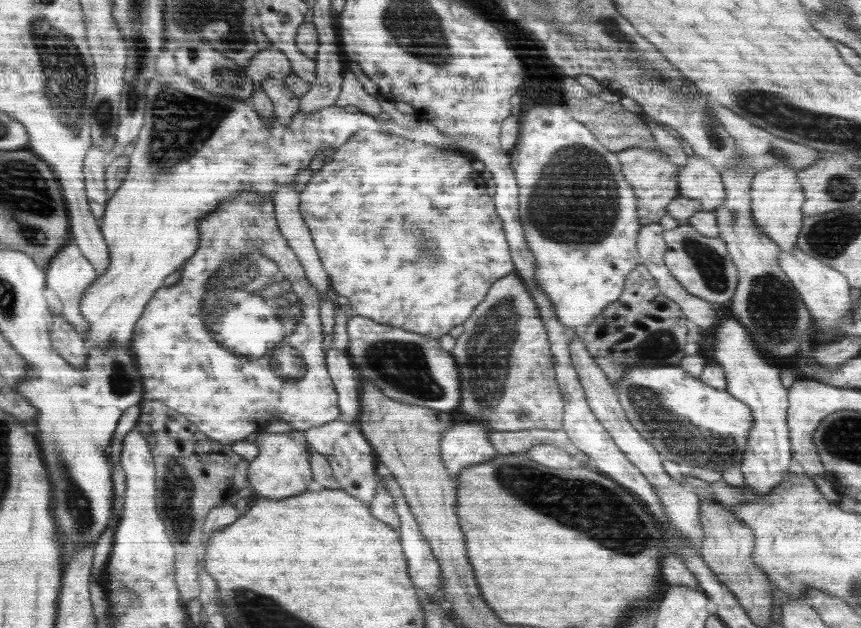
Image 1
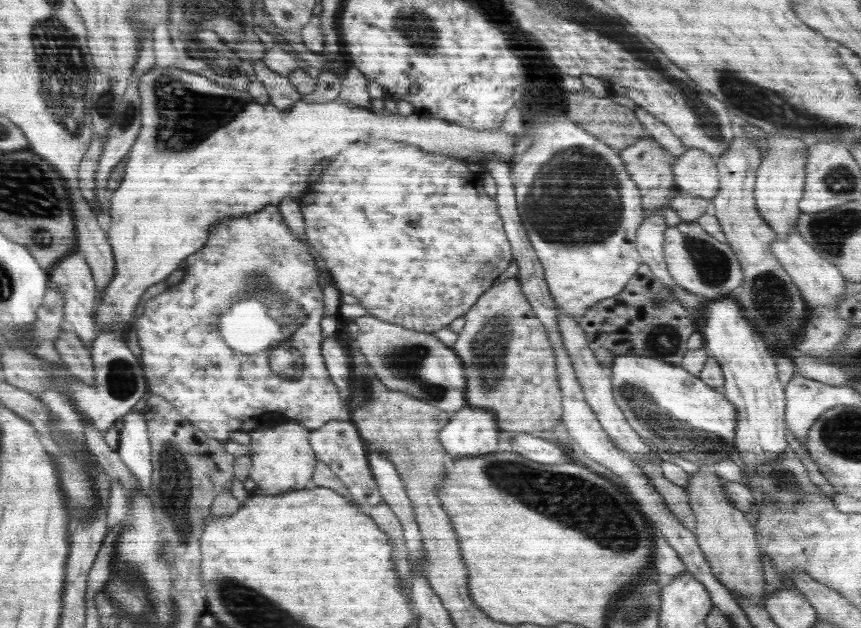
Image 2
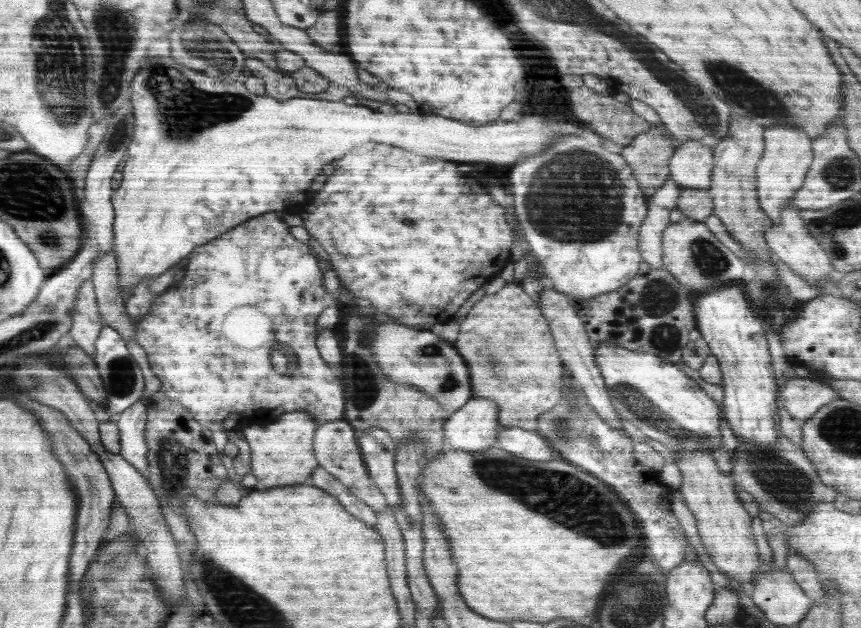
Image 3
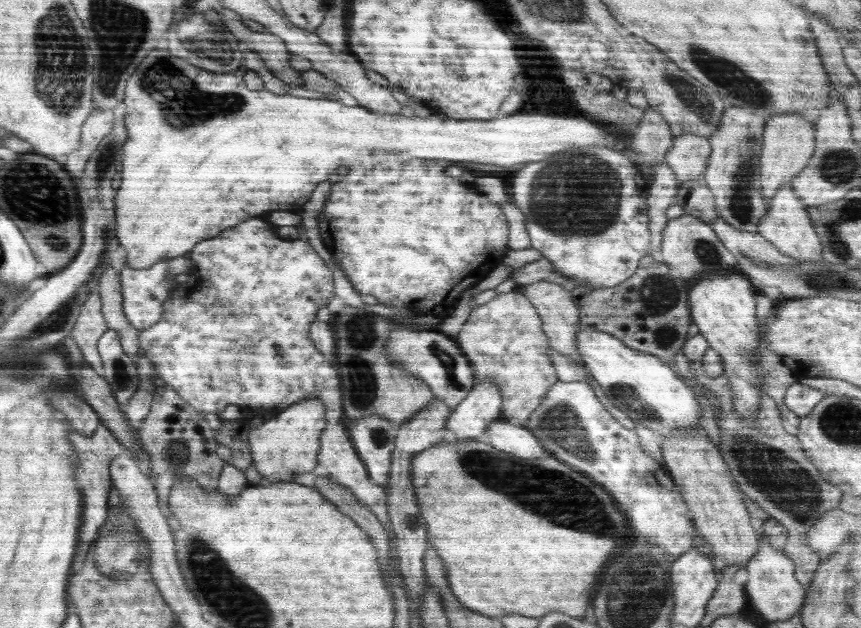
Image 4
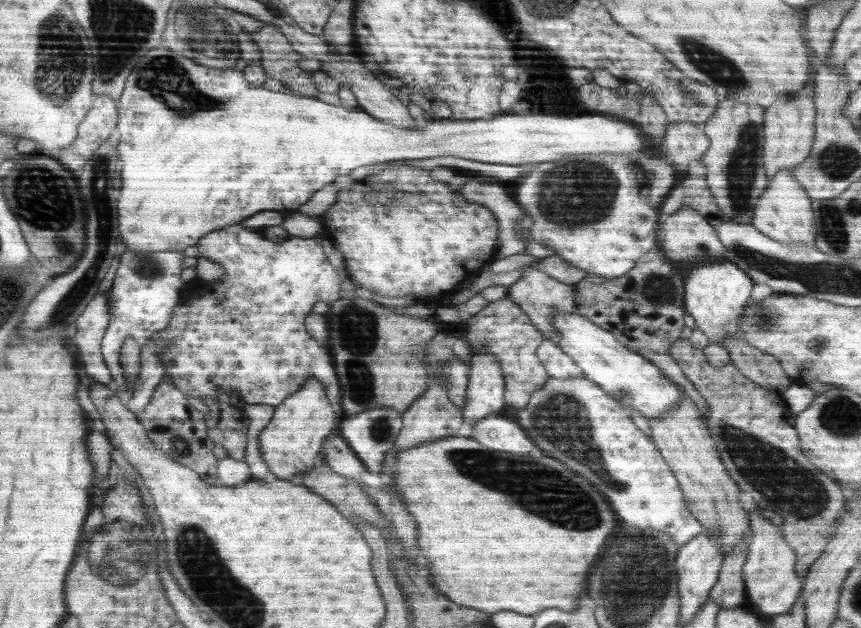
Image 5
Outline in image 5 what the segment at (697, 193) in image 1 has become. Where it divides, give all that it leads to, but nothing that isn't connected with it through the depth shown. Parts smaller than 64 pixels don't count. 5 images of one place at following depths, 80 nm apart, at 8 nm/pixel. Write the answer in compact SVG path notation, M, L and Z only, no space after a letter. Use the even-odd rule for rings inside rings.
M690 122L669 124L666 130L663 155L676 172L688 175L688 166L693 160L702 160L708 152L710 140L703 134L701 126Z

